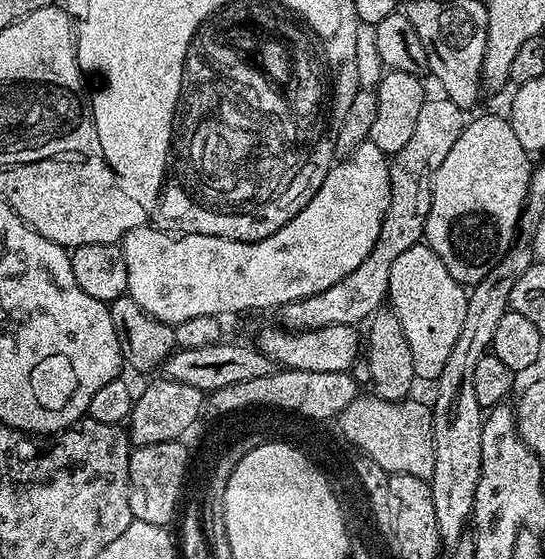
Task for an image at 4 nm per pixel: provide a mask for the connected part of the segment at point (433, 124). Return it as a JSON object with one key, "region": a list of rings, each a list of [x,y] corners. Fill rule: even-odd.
{"region":[[[444,96],[436,97],[426,97],[423,108],[419,108],[419,120],[415,120],[415,133],[411,135],[411,140],[407,140],[407,145],[392,155],[389,163],[390,206],[370,254],[359,264],[359,268],[355,268],[355,272],[347,272],[339,284],[331,284],[331,288],[323,288],[323,292],[315,292],[315,296],[307,296],[280,307],[280,321],[286,327],[314,330],[335,324],[357,326],[361,321],[364,323],[371,319],[386,305],[391,264],[395,264],[395,256],[407,252],[407,248],[418,245],[424,239],[427,212],[431,212],[433,177],[439,164],[443,164],[447,152],[451,152],[455,140],[459,140],[459,132],[463,132],[467,121],[466,111],[461,110],[459,104]]]}

